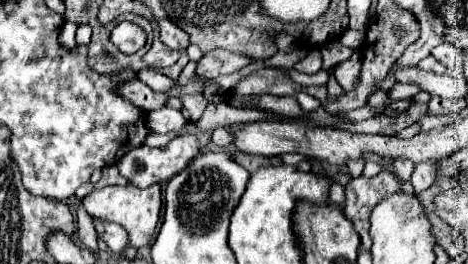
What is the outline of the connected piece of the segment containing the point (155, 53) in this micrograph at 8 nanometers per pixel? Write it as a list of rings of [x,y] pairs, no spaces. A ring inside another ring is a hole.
[[[154,32],[154,39],[150,51],[148,51],[144,57],[143,61],[152,67],[152,69],[158,69],[158,67],[170,67],[176,59],[178,59],[178,51],[172,51],[168,49],[164,43],[159,43],[159,32]]]

